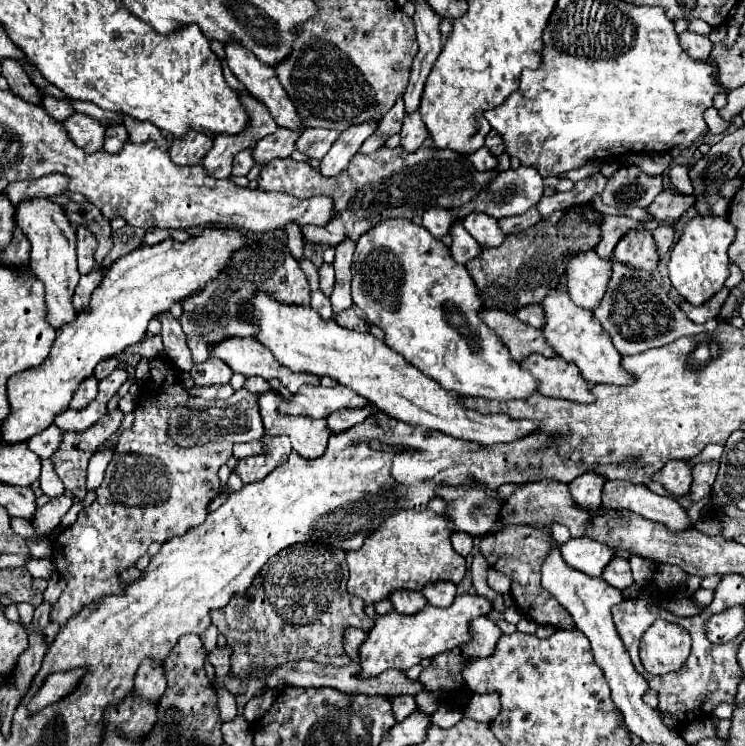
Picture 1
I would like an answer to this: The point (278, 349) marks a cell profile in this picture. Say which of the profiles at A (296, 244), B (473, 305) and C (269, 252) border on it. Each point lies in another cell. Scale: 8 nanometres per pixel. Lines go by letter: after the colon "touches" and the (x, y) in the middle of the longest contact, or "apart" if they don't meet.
A: apart
B: touches (420, 370)
C: touches (273, 300)

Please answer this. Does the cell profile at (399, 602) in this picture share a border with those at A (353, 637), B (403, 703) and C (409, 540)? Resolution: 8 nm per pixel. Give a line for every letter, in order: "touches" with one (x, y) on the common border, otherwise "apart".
A: apart
B: apart
C: touches (403, 589)

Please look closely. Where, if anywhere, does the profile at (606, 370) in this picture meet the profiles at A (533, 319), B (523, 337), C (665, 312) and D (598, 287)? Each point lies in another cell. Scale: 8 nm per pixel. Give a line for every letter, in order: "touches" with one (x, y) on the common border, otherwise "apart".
A: touches (544, 315)
B: touches (548, 342)
C: touches (608, 333)
D: touches (577, 304)

